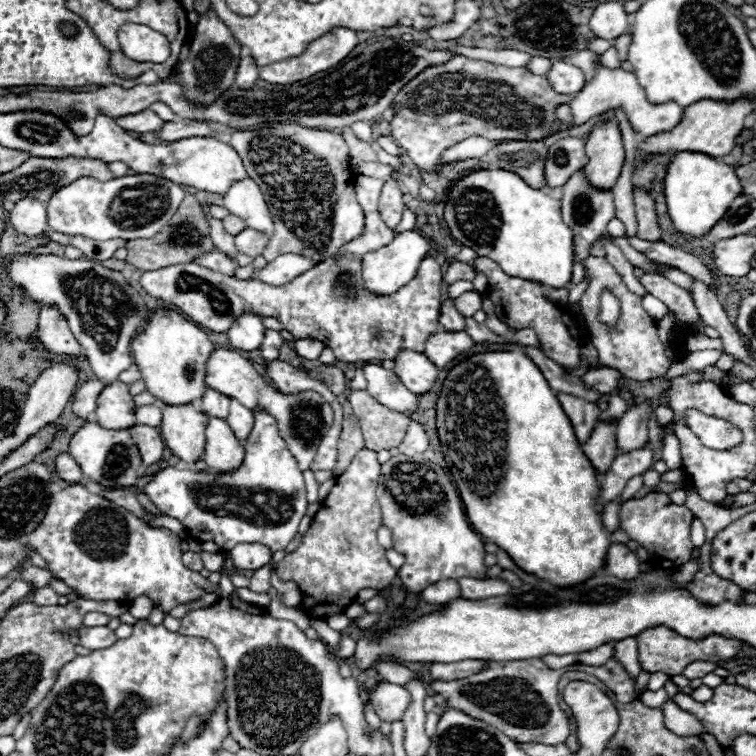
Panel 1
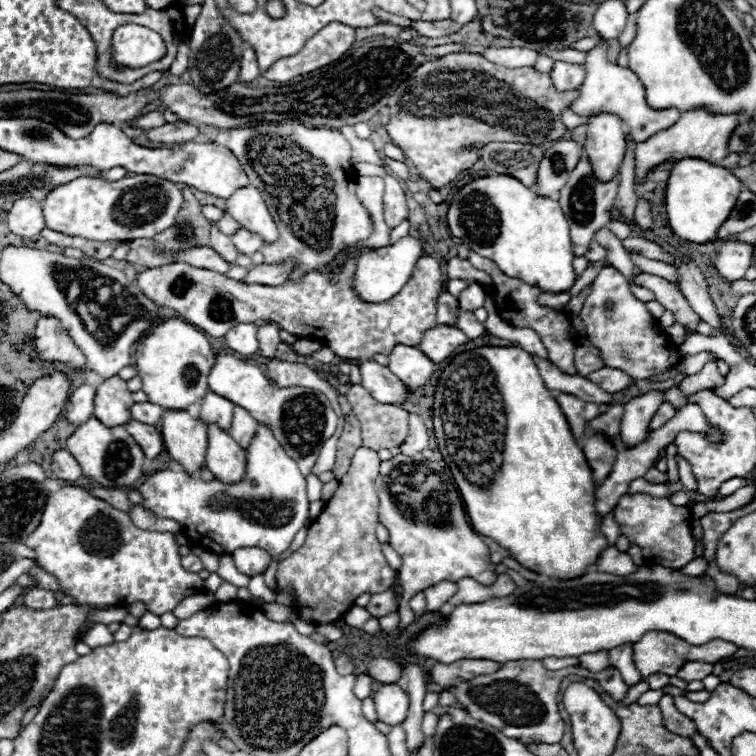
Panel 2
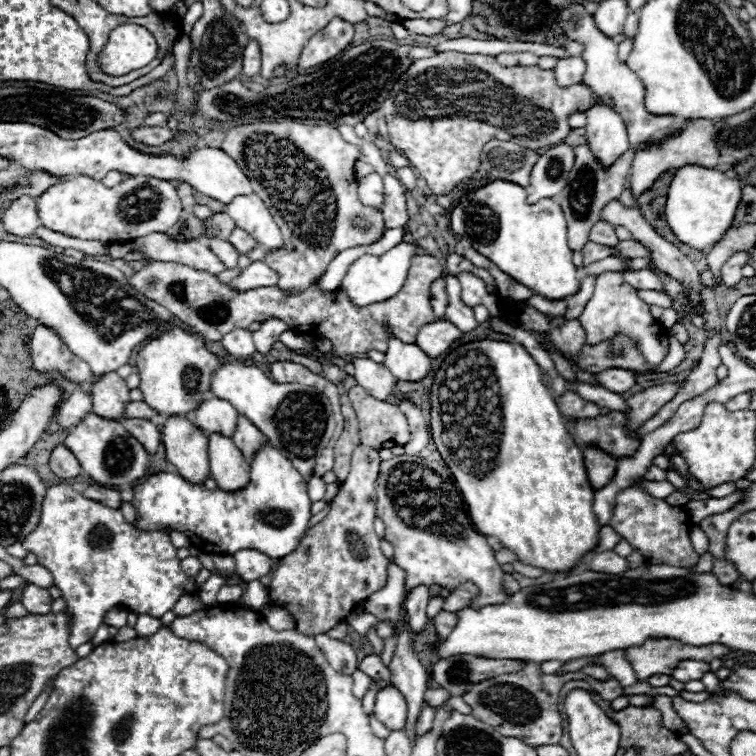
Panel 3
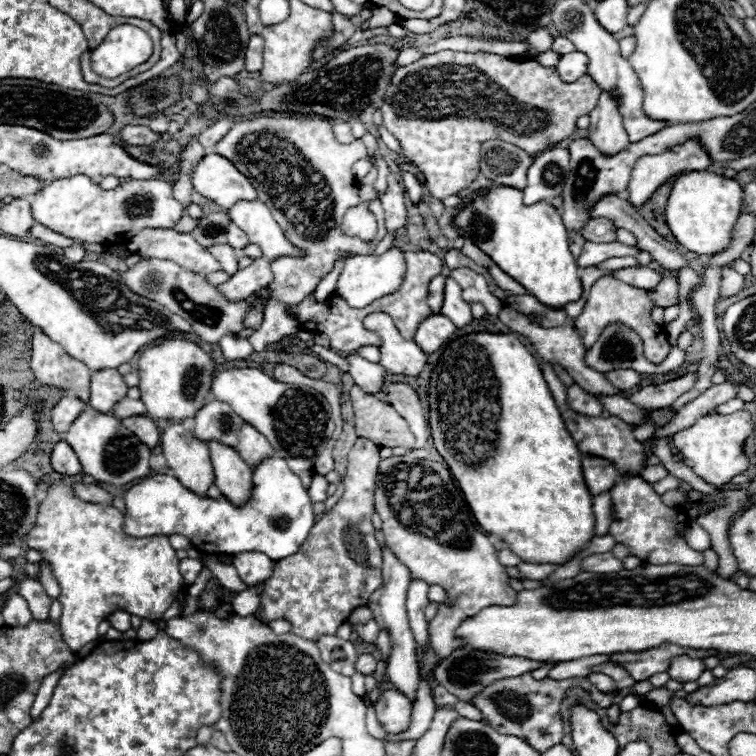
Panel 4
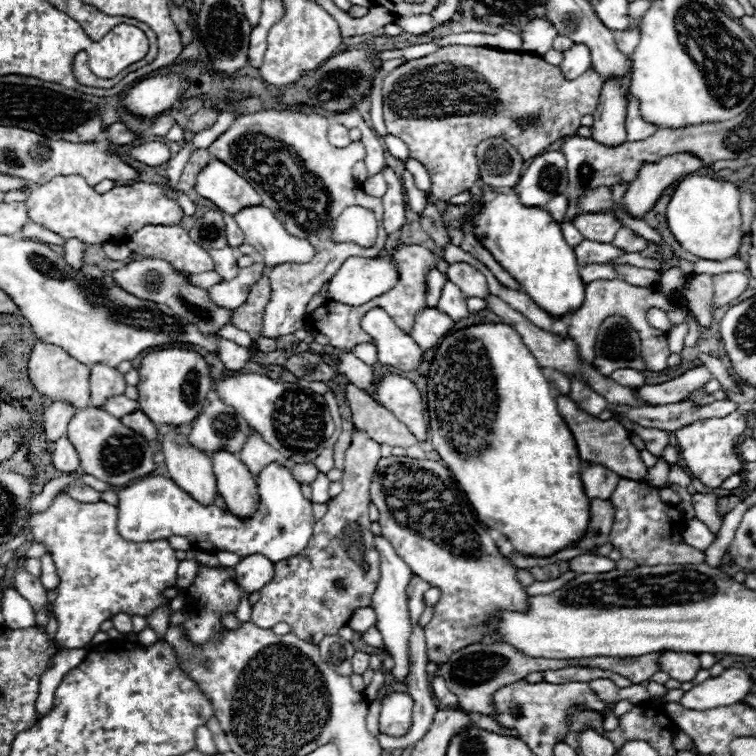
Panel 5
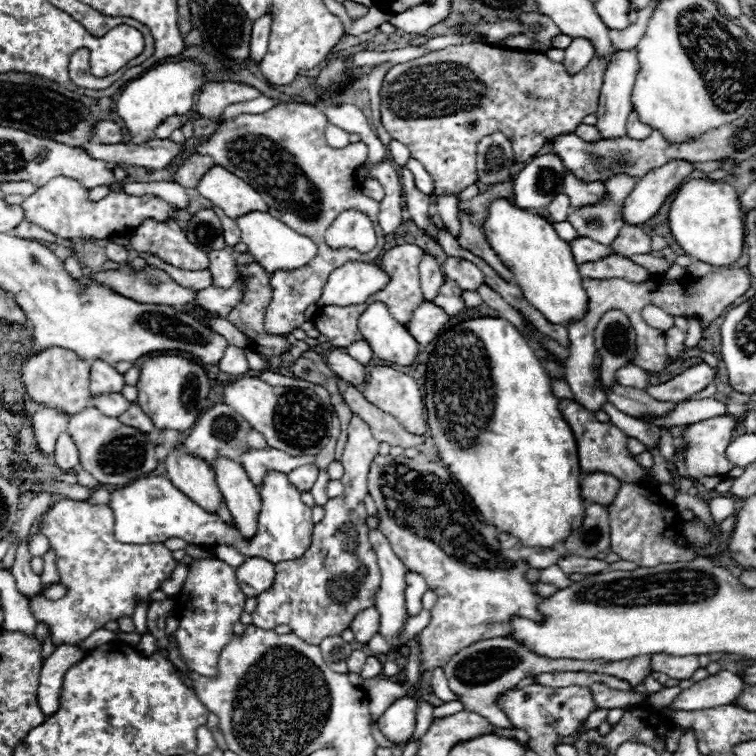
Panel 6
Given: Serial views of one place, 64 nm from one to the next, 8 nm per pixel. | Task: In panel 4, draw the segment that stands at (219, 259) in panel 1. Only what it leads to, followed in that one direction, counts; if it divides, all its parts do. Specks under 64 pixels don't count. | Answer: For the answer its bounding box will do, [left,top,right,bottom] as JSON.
[128,230,220,274]

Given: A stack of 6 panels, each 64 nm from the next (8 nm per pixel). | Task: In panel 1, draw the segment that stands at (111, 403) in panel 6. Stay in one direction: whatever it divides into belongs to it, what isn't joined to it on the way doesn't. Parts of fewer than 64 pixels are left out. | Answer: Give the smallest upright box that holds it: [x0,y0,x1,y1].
[136,406,162,428]

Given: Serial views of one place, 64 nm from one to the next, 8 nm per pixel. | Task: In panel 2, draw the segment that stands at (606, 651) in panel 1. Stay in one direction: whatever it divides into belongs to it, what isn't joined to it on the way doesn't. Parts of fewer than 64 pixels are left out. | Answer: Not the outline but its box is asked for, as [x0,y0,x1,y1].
[580,650,608,672]

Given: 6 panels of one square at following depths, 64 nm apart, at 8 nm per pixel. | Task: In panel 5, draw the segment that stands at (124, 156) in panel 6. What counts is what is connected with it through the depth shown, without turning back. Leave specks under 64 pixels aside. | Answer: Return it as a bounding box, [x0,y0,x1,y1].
[130,142,170,166]

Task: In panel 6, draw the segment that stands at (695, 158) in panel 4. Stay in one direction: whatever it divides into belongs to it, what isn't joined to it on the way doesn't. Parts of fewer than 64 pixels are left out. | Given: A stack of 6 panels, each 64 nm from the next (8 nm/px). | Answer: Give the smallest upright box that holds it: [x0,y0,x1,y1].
[624,160,694,226]

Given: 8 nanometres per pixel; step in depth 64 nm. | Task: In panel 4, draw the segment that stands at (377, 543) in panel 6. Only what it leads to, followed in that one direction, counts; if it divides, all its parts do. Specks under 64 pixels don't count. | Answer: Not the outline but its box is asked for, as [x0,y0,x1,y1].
[366,548,422,704]

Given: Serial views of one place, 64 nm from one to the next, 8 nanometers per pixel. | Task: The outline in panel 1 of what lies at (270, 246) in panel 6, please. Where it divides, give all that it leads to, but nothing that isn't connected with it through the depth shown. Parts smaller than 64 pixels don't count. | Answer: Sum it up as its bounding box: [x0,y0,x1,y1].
[222,176,274,236]

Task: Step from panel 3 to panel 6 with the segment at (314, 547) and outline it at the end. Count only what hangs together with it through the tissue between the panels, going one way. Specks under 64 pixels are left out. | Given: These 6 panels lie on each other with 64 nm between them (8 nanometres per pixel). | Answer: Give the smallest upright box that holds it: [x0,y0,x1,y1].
[252,416,380,646]

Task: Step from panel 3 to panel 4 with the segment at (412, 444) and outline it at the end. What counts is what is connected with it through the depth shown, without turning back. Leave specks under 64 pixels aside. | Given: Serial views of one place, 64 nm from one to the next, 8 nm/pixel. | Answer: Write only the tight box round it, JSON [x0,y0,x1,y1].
[384,384,430,448]

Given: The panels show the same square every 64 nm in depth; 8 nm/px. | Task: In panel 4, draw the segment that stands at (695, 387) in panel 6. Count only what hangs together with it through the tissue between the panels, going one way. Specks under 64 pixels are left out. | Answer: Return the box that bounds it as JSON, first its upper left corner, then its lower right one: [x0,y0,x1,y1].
[630,374,696,410]

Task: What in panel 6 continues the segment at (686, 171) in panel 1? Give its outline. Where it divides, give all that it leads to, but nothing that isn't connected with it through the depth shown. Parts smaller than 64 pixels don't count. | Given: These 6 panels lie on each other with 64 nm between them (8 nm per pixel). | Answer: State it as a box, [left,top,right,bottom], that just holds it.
[668,178,744,266]

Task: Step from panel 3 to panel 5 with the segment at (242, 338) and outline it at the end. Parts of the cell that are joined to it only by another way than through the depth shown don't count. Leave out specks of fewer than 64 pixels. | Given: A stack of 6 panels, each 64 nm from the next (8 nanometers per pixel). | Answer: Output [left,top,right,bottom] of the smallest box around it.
[218,340,250,370]

